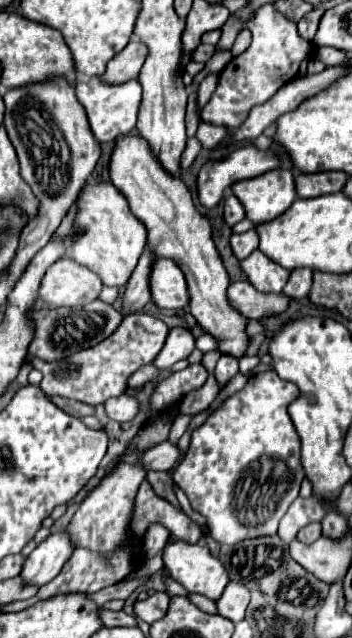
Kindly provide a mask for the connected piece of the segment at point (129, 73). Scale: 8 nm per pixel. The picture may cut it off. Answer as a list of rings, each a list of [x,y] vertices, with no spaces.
[[[131,40],[123,52],[119,52],[109,64],[107,72],[103,74],[105,82],[127,82],[139,76],[139,70],[147,58],[147,46],[139,40]]]

